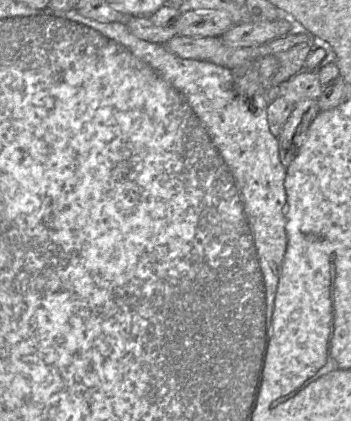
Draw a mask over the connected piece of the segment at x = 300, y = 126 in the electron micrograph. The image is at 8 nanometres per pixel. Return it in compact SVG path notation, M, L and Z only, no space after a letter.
M317 99L296 103L284 125L283 131L277 138L280 161L285 168L288 168L292 163L310 124L319 112L320 108Z

